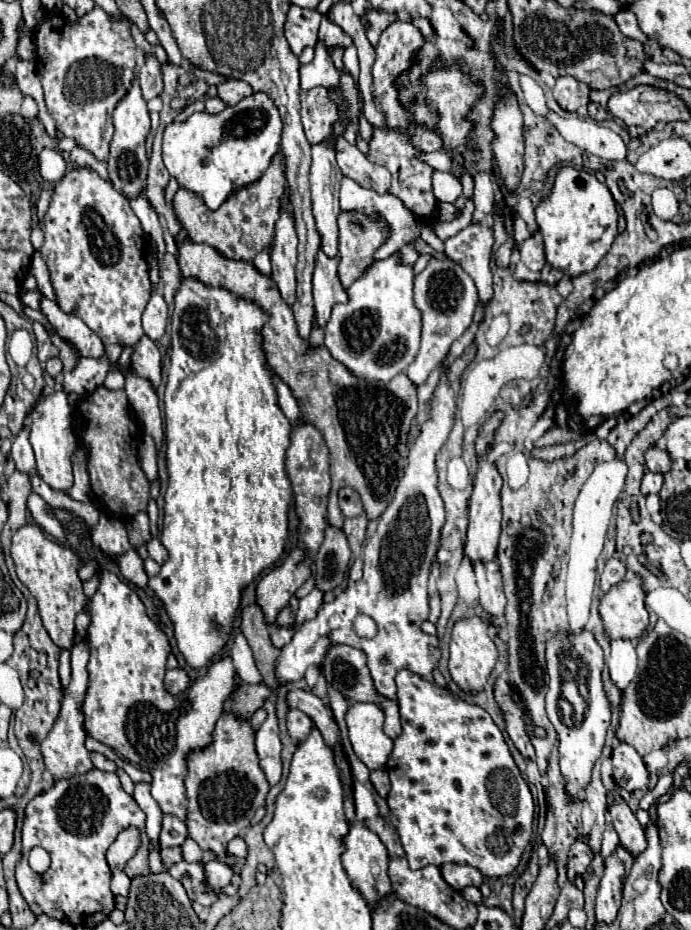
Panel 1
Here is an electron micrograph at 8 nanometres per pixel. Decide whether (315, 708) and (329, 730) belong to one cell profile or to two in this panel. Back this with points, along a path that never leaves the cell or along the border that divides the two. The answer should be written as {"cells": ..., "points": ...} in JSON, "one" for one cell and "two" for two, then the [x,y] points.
{"cells":"one","points":[[323,719]]}

